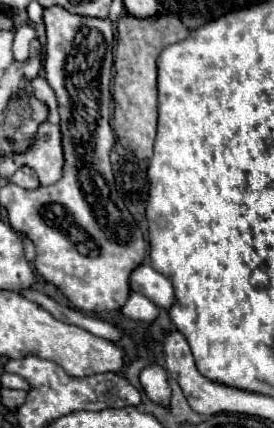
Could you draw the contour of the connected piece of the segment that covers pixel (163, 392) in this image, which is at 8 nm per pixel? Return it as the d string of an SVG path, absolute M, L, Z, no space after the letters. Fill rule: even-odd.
M151 365L151 367L143 369L141 385L143 385L143 389L151 401L161 403L161 405L169 403L171 389L167 385L167 373L161 365Z

